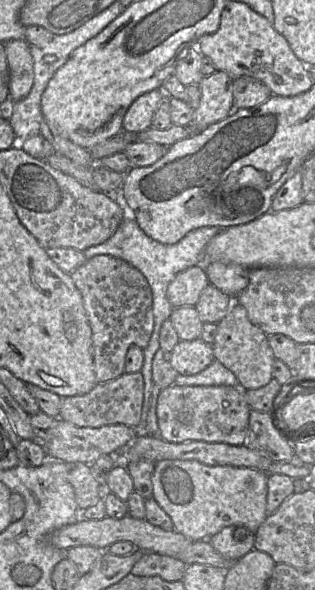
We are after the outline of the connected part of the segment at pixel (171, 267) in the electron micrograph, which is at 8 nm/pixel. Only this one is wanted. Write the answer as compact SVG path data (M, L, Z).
M128 213L117 231L107 241L91 246L83 251L87 259L96 255L109 255L123 259L138 269L148 281L152 292L154 328L148 345L143 349L144 362L141 374L144 380L145 392L148 393L148 400L150 400L150 406L157 406L158 396L162 390L159 386L153 384L152 361L155 353L160 348L159 338L161 326L163 322L170 317L173 310L167 298L168 285L178 273L190 267L205 264L206 246L221 230L222 228L217 226L201 227L189 232L175 244L162 244L147 236L140 228L135 218Z

